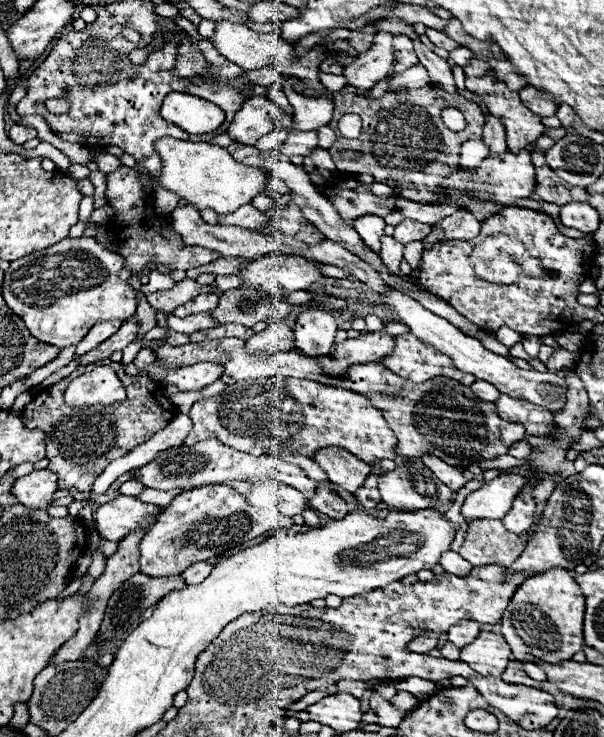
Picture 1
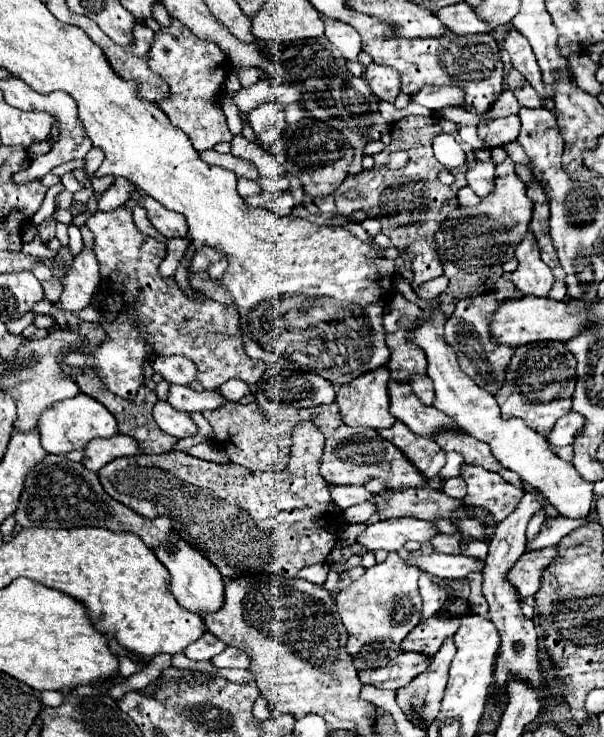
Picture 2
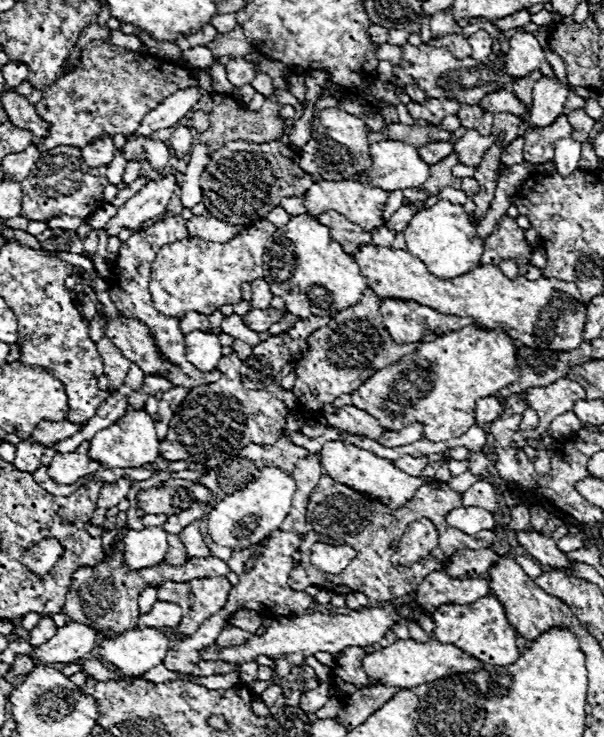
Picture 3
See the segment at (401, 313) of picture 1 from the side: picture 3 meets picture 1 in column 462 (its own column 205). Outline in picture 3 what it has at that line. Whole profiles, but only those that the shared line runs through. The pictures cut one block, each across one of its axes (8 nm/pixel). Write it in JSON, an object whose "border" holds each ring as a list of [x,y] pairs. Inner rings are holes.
{"border":[[[194,330],[184,338],[184,342],[186,342],[186,358],[198,370],[212,372],[218,368],[218,360],[222,358],[222,344],[218,336]]]}

